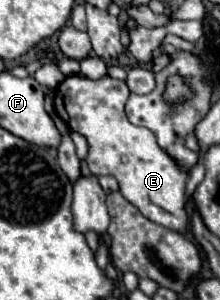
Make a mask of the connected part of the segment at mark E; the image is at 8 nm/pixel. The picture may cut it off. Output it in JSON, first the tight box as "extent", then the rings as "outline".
{"extent":[53,74,189,232],"outline":[[[73,74],[57,86],[53,104],[55,112],[71,128],[71,132],[85,136],[89,144],[87,166],[91,174],[113,174],[123,198],[129,200],[145,218],[175,232],[185,232],[189,222],[183,204],[187,174],[159,148],[151,130],[133,126],[127,120],[123,110],[127,96],[129,88],[121,80],[113,80],[111,76],[91,80],[87,76]]]}

